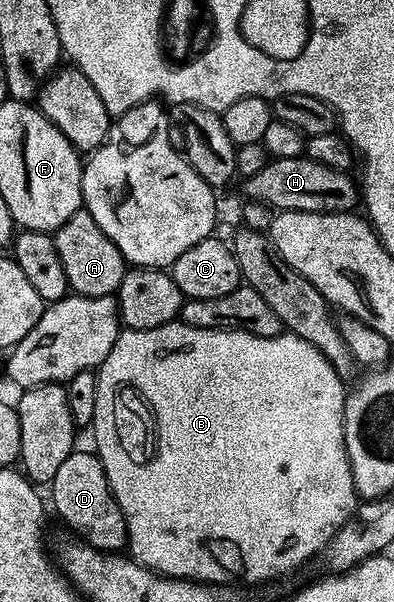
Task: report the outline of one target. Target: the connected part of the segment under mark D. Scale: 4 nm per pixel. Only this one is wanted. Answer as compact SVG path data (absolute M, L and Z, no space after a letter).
M82 448L76 449L65 460L65 464L61 464L61 468L57 468L57 476L49 484L51 490L51 498L49 494L49 502L55 505L55 510L59 513L59 518L72 530L72 535L78 536L89 546L95 546L98 550L108 552L119 552L127 546L127 525L125 524L125 516L121 512L121 508L117 504L117 500L111 495L111 489L107 483L107 469L103 466L98 453L91 452L86 454Z

